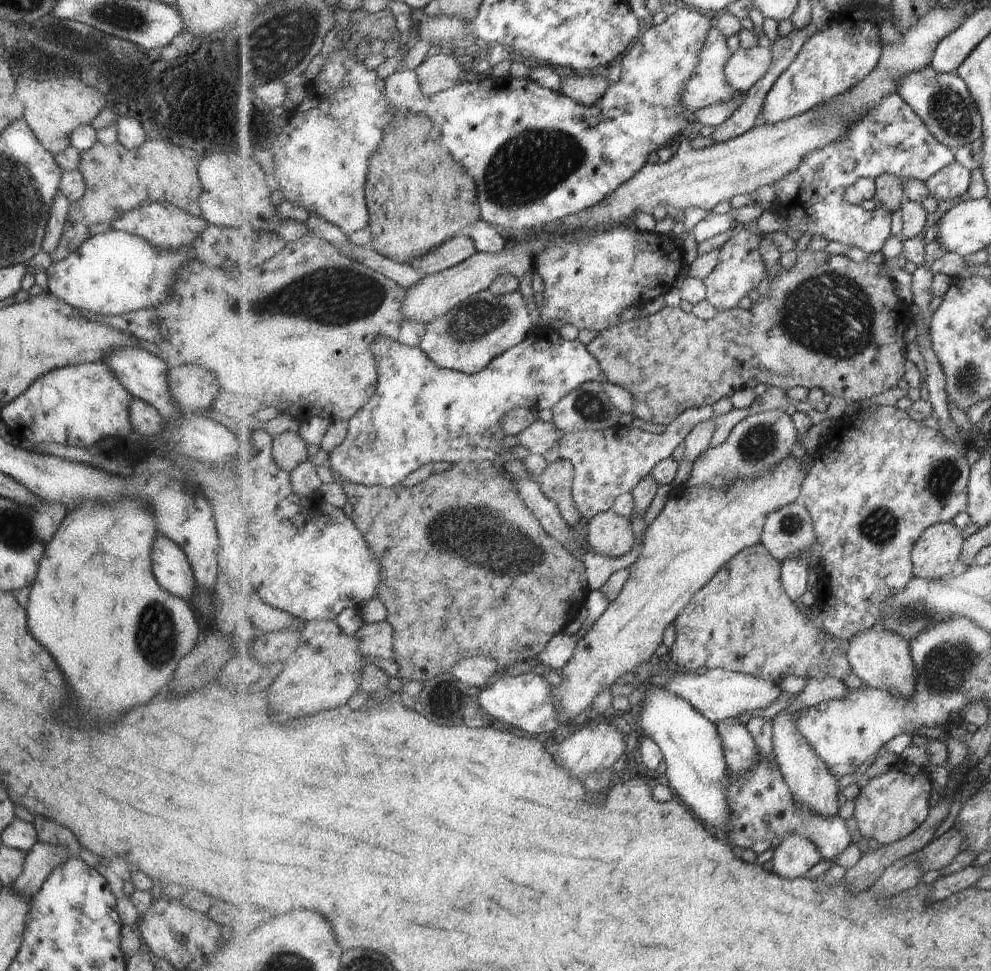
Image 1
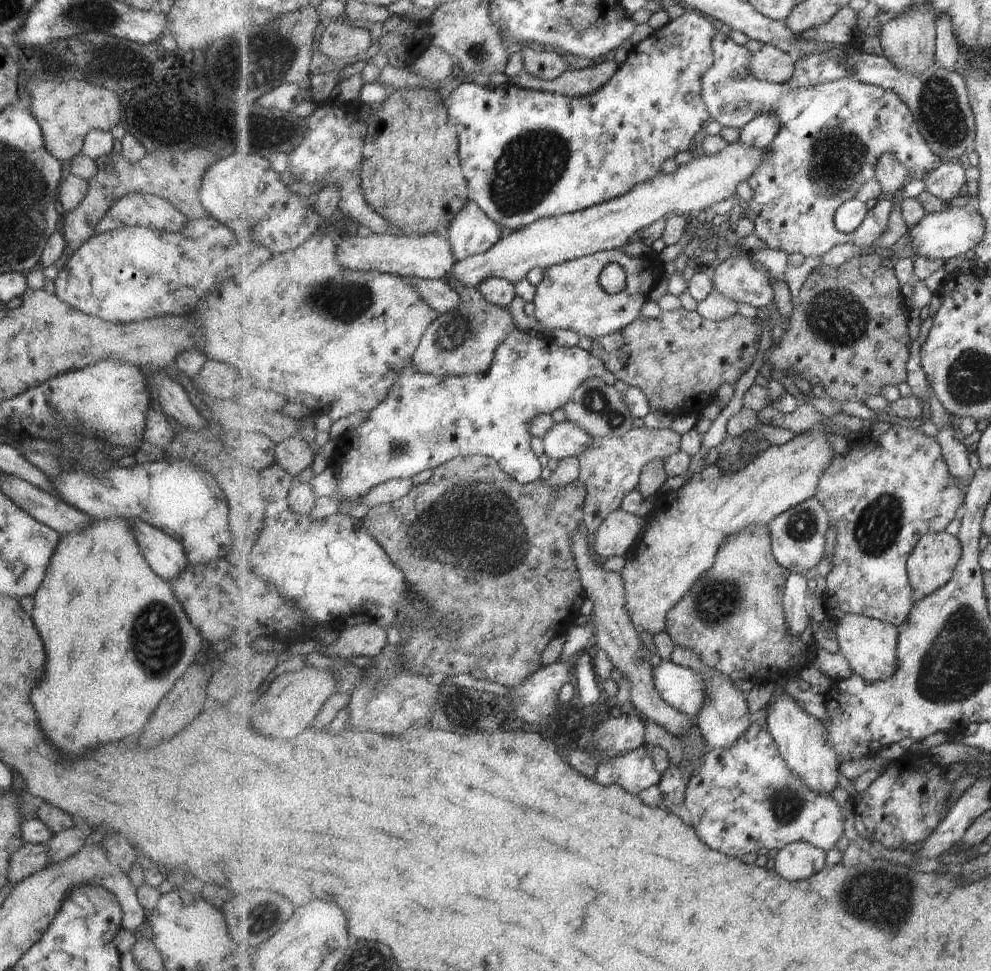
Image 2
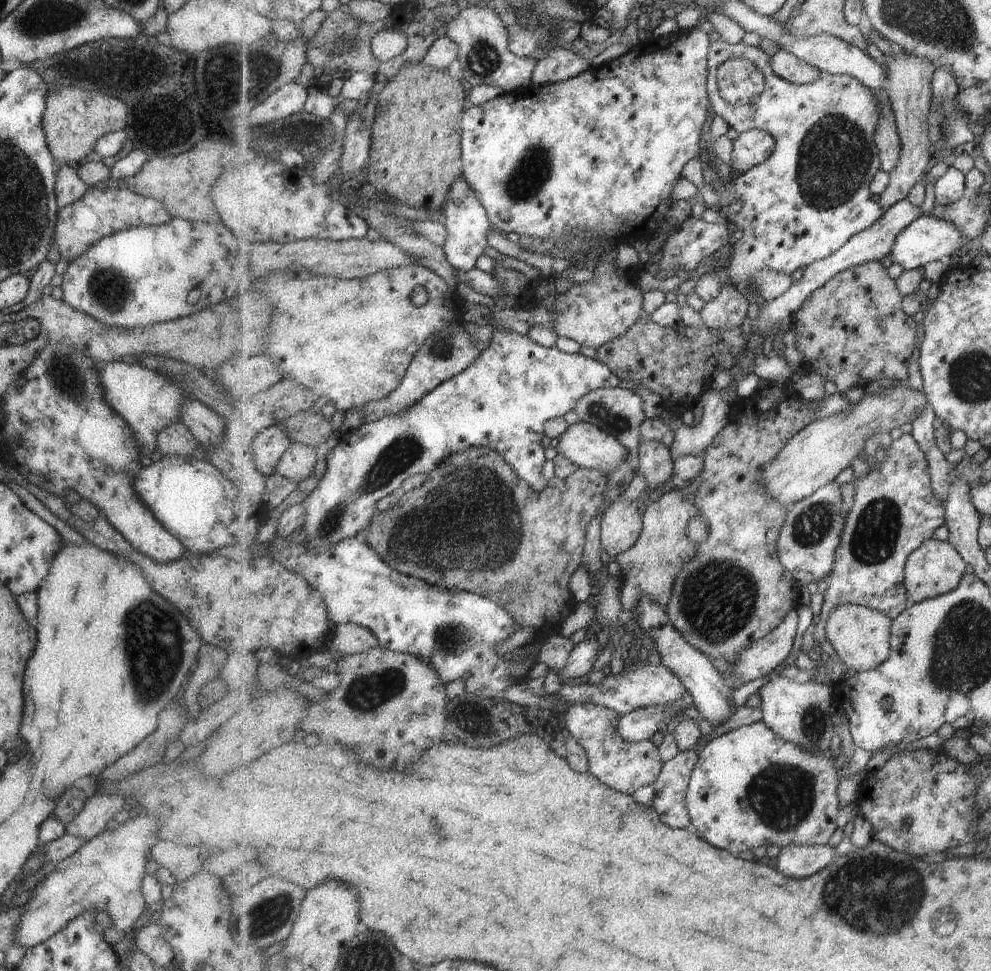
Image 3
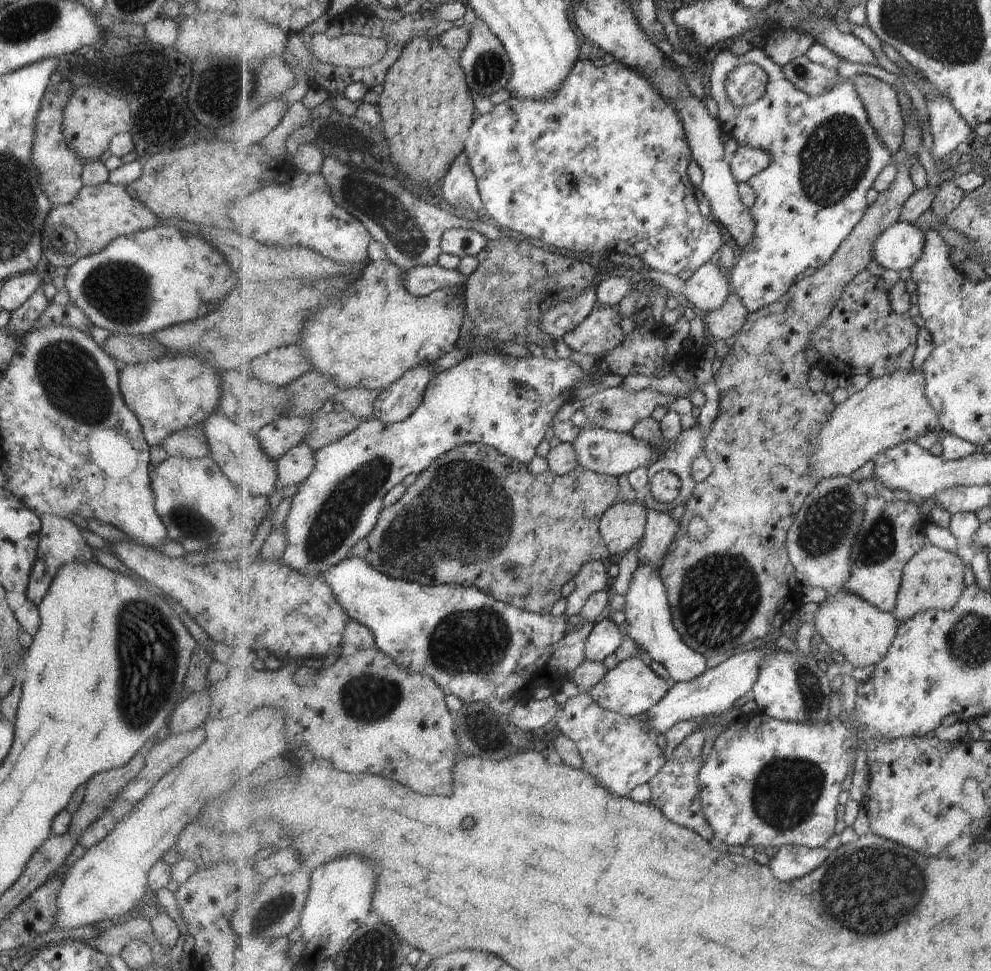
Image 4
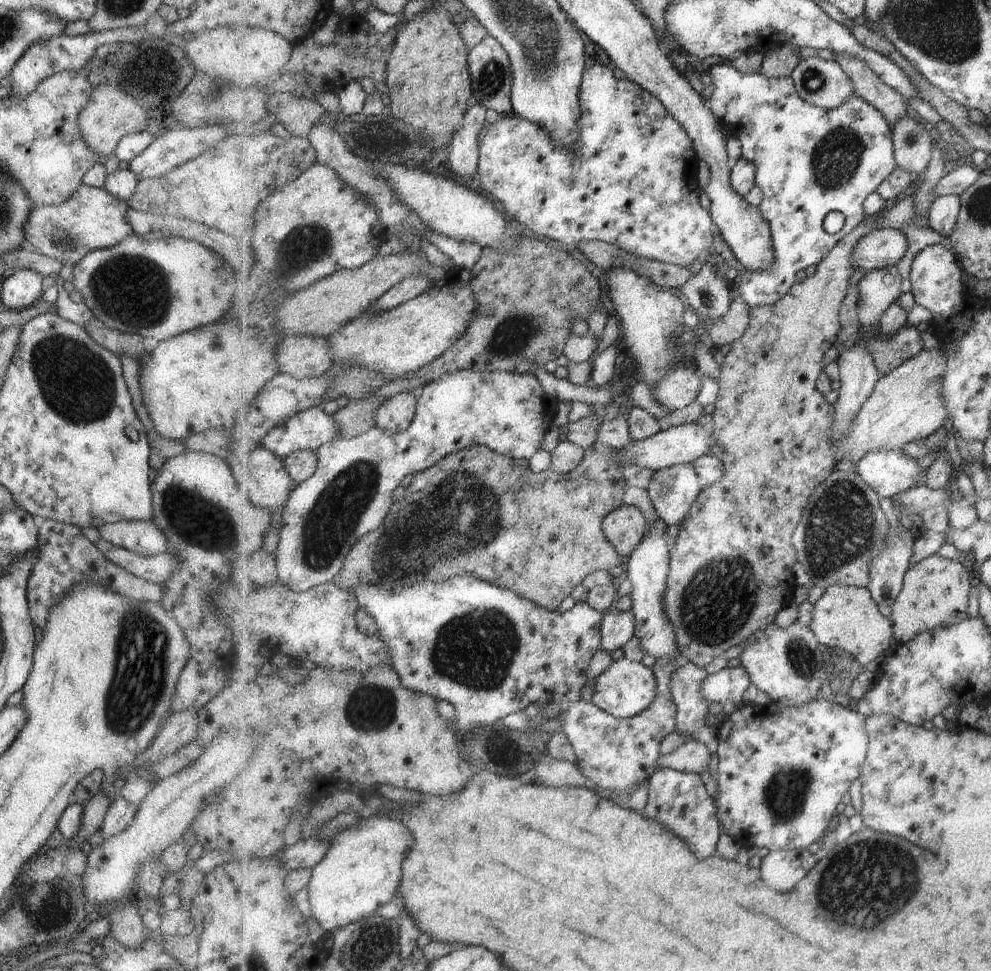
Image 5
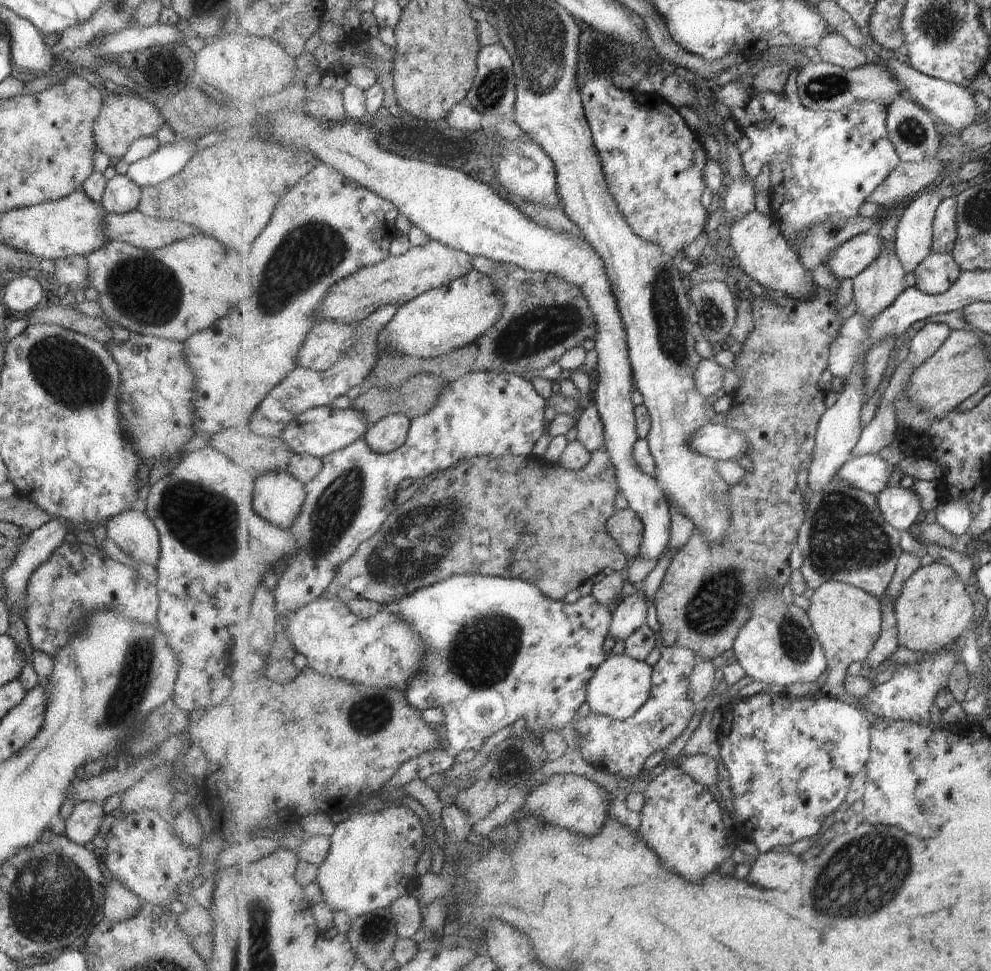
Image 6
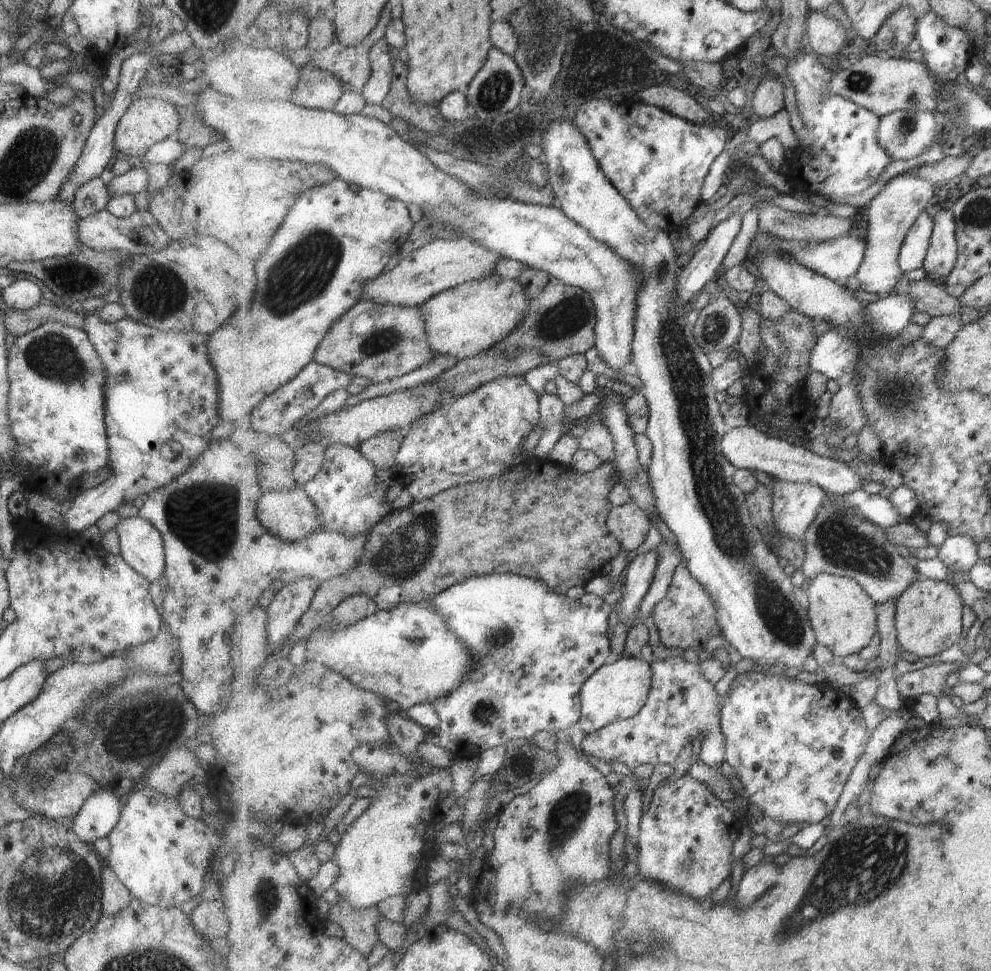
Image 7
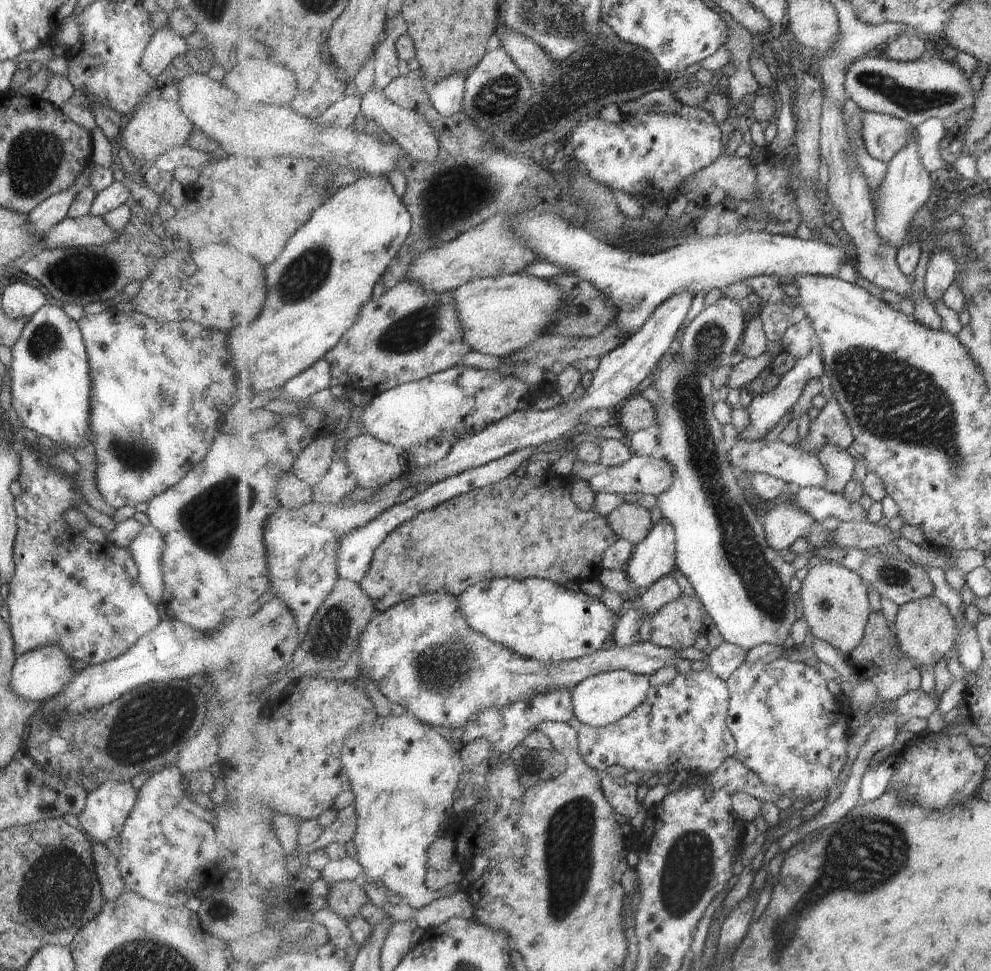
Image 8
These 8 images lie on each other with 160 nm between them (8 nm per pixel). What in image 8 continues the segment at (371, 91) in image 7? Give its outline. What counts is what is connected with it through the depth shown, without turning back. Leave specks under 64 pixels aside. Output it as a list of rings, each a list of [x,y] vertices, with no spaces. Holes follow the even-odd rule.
[[[400,13],[393,18],[394,27],[385,32],[385,39],[382,39],[377,46],[374,60],[374,80],[370,89],[375,92],[385,91],[387,86],[399,76],[399,59],[397,40],[408,34],[408,26]]]

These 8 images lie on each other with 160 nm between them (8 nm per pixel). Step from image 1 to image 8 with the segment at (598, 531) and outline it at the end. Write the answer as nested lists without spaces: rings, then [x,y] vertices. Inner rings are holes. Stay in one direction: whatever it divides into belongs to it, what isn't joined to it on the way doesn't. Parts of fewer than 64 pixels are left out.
[[[623,503],[609,514],[611,529],[620,539],[633,546],[645,541],[653,530],[653,520],[647,508]]]

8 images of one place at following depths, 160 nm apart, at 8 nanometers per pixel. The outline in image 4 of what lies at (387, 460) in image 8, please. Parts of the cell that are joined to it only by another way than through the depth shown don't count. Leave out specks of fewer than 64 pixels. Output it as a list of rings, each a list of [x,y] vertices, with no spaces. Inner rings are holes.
[[[432,363],[412,368],[375,401],[373,418],[385,424],[407,420],[425,399],[426,388],[437,375]]]

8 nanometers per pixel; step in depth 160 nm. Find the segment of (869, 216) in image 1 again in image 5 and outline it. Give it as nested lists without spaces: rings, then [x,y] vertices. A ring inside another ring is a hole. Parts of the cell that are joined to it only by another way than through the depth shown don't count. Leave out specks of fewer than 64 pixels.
[[[715,65],[709,72],[712,78],[714,91],[711,95],[710,108],[715,113],[716,118],[720,121],[721,126],[727,130],[729,136],[737,137],[741,142],[741,156],[742,158],[751,161],[756,166],[756,186],[763,192],[763,199],[759,205],[761,212],[764,213],[764,217],[768,220],[770,228],[772,229],[773,244],[775,249],[776,263],[770,269],[761,272],[746,270],[741,277],[739,283],[739,293],[741,296],[753,307],[772,305],[779,302],[784,296],[788,295],[788,292],[795,286],[795,278],[799,274],[799,270],[805,270],[813,264],[817,267],[818,264],[824,260],[824,258],[832,252],[837,246],[837,243],[842,241],[854,228],[857,228],[860,224],[863,224],[866,220],[866,214],[863,212],[863,204],[867,200],[867,196],[871,196],[873,192],[878,192],[881,184],[885,182],[893,174],[893,171],[898,167],[896,161],[896,152],[894,151],[894,140],[892,126],[888,123],[888,120],[881,114],[880,110],[877,110],[876,106],[873,106],[870,102],[867,102],[864,98],[855,96],[850,98],[845,104],[842,104],[839,108],[829,110],[818,107],[817,105],[809,104],[809,101],[801,98],[797,92],[796,84],[793,82],[792,77],[781,79],[769,79],[763,73],[758,74],[745,74],[741,73],[739,69],[735,70],[730,65]],[[833,210],[839,211],[844,215],[845,222],[842,229],[838,233],[828,234],[823,228],[823,222],[827,218],[829,212]]]

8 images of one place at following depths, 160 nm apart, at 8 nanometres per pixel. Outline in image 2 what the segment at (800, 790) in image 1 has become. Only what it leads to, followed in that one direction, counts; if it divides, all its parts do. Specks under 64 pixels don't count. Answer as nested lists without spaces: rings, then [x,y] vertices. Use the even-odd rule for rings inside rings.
[[[786,690],[776,697],[765,716],[765,726],[776,740],[781,756],[795,774],[798,774],[818,793],[831,793],[839,782],[837,751],[826,724],[809,714]]]

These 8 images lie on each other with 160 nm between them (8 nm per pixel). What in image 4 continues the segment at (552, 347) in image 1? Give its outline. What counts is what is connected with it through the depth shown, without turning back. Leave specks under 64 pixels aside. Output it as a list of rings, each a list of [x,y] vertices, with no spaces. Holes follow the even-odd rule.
[[[493,352],[493,353],[475,353],[465,357],[459,364],[451,367],[434,376],[434,379],[426,388],[426,394],[424,401],[420,404],[420,407],[407,419],[400,423],[385,424],[377,418],[367,418],[365,422],[361,423],[349,436],[334,442],[333,444],[325,446],[321,450],[316,451],[315,460],[316,465],[314,471],[302,482],[302,485],[298,488],[296,494],[292,497],[292,503],[285,521],[286,530],[286,549],[283,555],[283,562],[289,565],[297,572],[302,572],[305,575],[321,576],[329,567],[338,565],[343,562],[349,556],[352,548],[356,546],[360,540],[367,538],[375,530],[377,526],[380,514],[384,510],[383,498],[389,494],[389,490],[393,490],[397,484],[403,484],[403,480],[409,476],[409,474],[421,474],[426,468],[429,468],[440,456],[443,456],[446,452],[453,450],[455,447],[460,447],[469,443],[481,443],[497,448],[499,452],[513,457],[515,460],[521,461],[523,464],[530,465],[533,459],[537,456],[537,448],[539,444],[545,440],[547,436],[547,430],[553,427],[553,418],[555,414],[567,404],[567,402],[575,400],[574,392],[577,387],[577,382],[593,381],[598,382],[603,375],[598,374],[598,377],[589,377],[589,374],[583,372],[581,366],[577,366],[571,362],[571,360],[557,359],[551,360],[549,357],[535,358],[527,357],[526,359],[512,357],[507,353]]]

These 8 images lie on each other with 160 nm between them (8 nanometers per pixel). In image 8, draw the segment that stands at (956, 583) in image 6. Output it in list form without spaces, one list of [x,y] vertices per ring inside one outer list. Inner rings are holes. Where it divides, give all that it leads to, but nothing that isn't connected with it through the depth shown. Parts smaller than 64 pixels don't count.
[[[936,595],[925,596],[920,600],[903,604],[898,610],[894,624],[900,650],[916,665],[930,669],[940,660],[946,660],[947,655],[954,649],[959,636],[957,618]]]

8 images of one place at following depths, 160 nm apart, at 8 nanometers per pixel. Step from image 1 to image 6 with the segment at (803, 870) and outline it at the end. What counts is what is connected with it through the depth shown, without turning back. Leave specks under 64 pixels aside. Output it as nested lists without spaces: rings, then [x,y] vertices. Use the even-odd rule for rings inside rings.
[[[787,850],[760,853],[747,876],[749,882],[761,884],[761,888],[787,890],[803,878],[803,862]]]

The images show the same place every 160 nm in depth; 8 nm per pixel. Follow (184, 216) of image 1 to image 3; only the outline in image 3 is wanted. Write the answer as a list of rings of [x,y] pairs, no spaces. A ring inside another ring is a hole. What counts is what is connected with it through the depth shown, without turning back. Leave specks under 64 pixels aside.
[[[123,185],[103,189],[88,187],[84,195],[73,204],[58,209],[51,244],[57,248],[57,252],[69,264],[101,237],[124,228],[160,225],[170,218],[170,213],[165,210],[159,201],[134,193]]]

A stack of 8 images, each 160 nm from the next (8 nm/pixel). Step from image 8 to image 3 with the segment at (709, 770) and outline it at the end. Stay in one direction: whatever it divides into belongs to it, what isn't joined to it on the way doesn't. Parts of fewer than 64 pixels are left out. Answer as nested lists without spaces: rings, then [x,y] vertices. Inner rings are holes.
[[[574,703],[567,711],[566,724],[571,736],[587,751],[590,772],[619,792],[632,795],[645,785],[654,785],[664,767],[659,746],[645,741],[626,741],[619,732],[621,715],[609,707],[593,703]]]

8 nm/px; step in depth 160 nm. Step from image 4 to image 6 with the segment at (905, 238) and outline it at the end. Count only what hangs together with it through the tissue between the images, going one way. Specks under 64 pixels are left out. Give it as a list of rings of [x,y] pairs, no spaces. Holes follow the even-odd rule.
[[[861,233],[829,253],[825,264],[835,278],[853,280],[880,258],[881,251],[884,251],[883,239]]]

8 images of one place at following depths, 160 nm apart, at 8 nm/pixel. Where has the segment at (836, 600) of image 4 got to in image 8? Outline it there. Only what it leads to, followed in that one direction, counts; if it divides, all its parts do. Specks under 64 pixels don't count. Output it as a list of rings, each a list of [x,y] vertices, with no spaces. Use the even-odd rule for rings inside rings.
[[[823,559],[807,569],[797,583],[797,591],[799,605],[809,622],[811,634],[846,655],[855,650],[865,636],[873,612],[867,588],[859,572],[847,570],[835,562]]]

